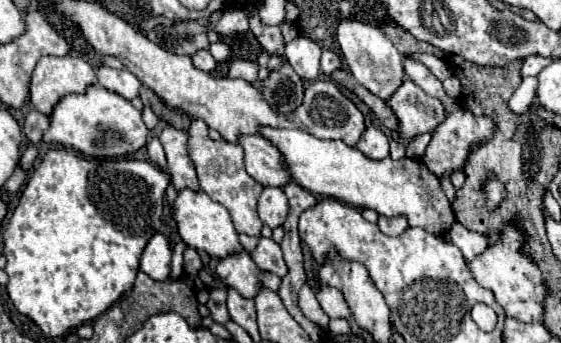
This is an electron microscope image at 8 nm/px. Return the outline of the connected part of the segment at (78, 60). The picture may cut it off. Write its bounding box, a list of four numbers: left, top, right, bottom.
[29,56,97,116]

